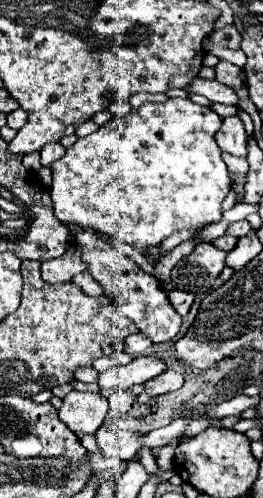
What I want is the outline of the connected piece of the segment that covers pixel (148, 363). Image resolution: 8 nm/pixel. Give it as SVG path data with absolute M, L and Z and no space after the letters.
M155 355L135 357L129 365L103 371L99 375L99 387L101 387L101 391L129 389L137 383L147 383L149 379L161 375L165 369L167 369L167 365L161 359L157 359Z

